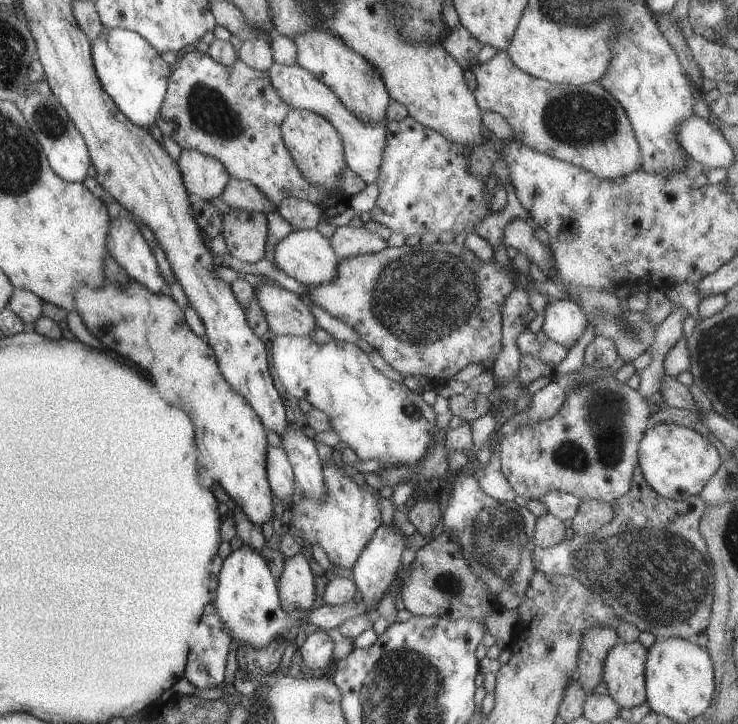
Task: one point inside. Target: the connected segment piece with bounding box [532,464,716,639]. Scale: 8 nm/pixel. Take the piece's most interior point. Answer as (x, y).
(658, 574)

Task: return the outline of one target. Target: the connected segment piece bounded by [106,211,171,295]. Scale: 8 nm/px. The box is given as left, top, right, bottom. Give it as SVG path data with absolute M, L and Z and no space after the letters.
M123 211L120 216L110 220L110 230L108 230L108 236L106 236L106 248L108 248L109 254L126 270L131 280L141 283L150 292L170 295L170 286L166 282L166 278L160 273L160 268L158 268L156 258L152 254L148 242L140 233L138 226L128 217L128 214Z

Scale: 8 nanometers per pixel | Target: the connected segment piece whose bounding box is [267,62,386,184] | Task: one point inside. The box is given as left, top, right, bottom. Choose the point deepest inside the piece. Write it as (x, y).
(363, 143)

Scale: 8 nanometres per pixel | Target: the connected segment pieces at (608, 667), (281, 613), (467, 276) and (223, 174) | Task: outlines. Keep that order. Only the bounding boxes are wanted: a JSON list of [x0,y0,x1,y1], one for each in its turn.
[[602,639,648,708],[215,544,302,650],[304,241,534,381],[177,150,231,201]]

